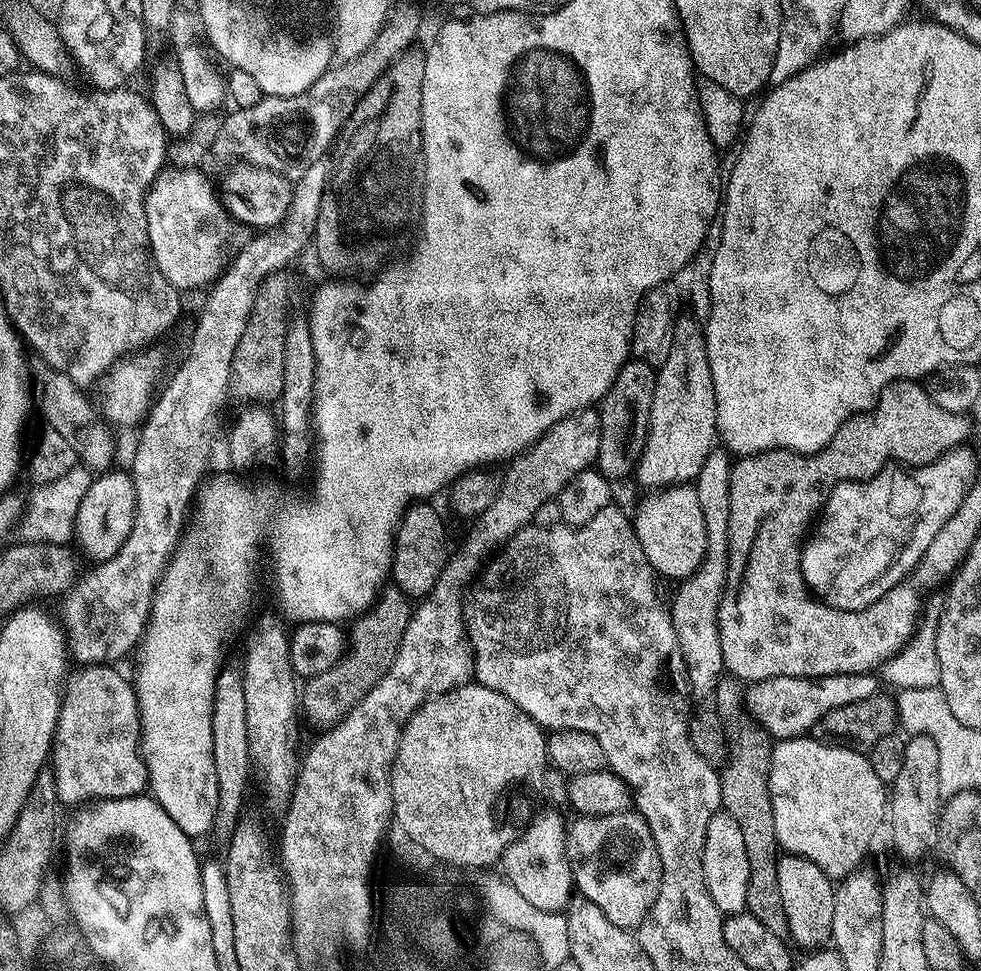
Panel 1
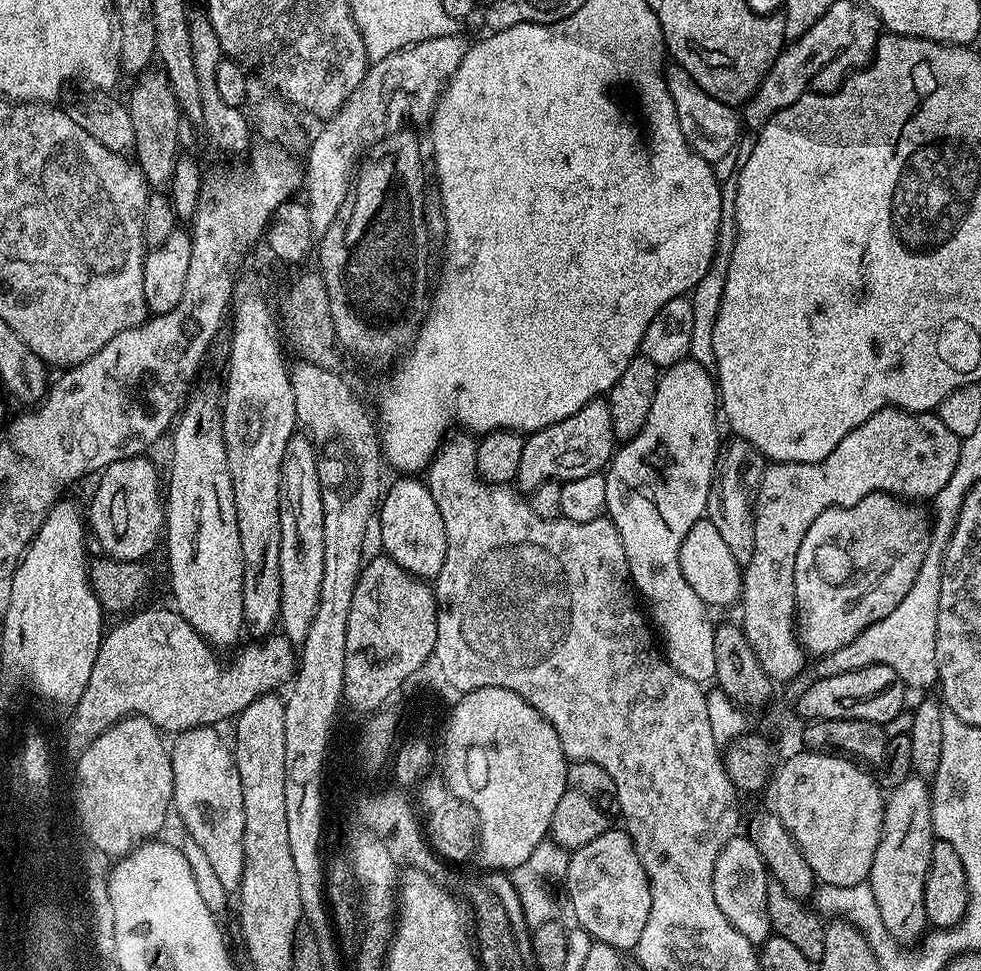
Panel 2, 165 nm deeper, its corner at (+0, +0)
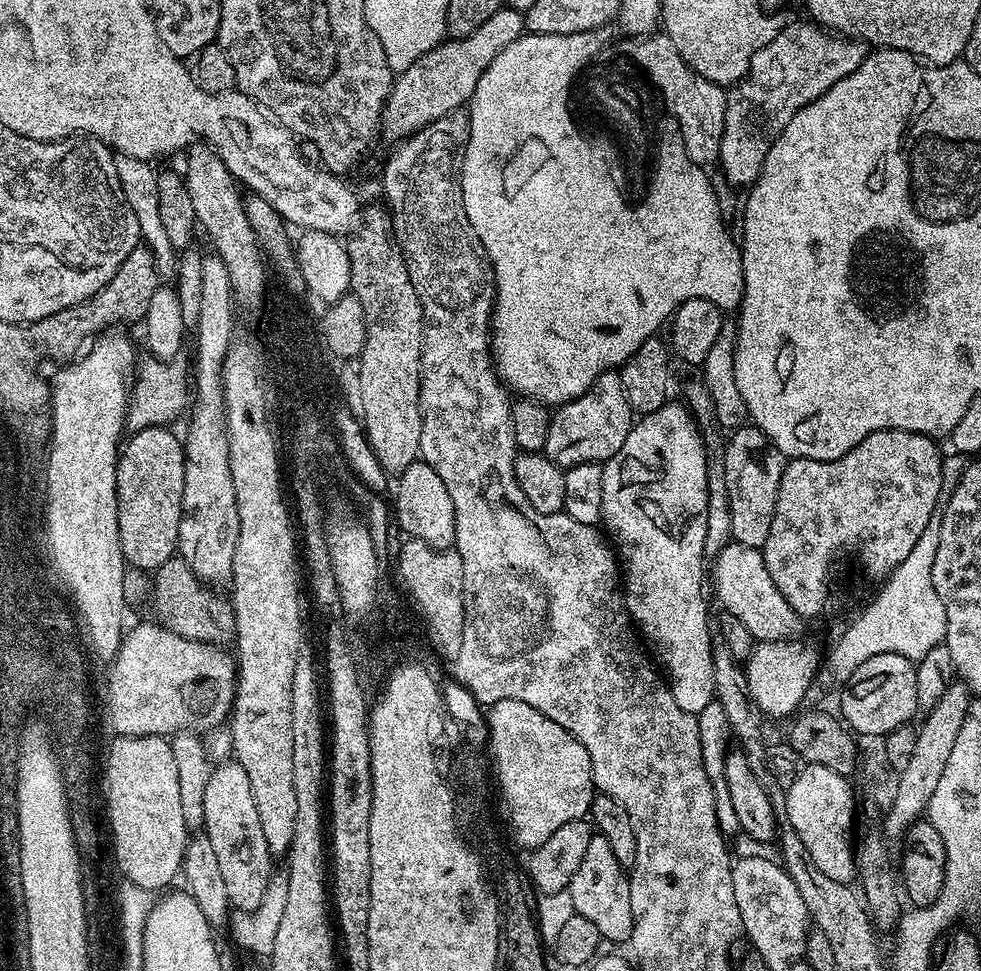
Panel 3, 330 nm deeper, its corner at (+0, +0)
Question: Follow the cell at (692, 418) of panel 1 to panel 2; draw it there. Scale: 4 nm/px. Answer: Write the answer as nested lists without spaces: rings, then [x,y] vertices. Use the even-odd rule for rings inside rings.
[[[691,358],[670,365],[661,371],[646,426],[632,440],[621,443],[615,449],[604,476],[608,507],[606,516],[614,522],[622,538],[622,550],[626,550],[632,586],[646,605],[647,615],[662,641],[663,655],[678,670],[678,674],[701,686],[707,685],[707,680],[709,683],[716,678],[714,624],[708,621],[709,605],[704,604],[702,598],[694,594],[690,582],[686,582],[686,574],[680,565],[680,551],[686,534],[690,534],[699,520],[705,519],[708,511],[716,453],[722,443],[722,437],[716,433],[716,416],[718,420],[718,385],[713,373]]]

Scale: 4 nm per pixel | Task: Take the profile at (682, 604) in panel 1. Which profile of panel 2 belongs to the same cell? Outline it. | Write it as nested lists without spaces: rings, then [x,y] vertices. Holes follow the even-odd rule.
[[[732,438],[729,444],[728,441],[721,443],[720,450],[716,453],[706,518],[718,529],[718,534],[722,534],[726,546],[730,546],[730,554],[734,554],[741,566],[754,558],[754,493],[765,467],[766,457],[750,442],[739,438]]]

